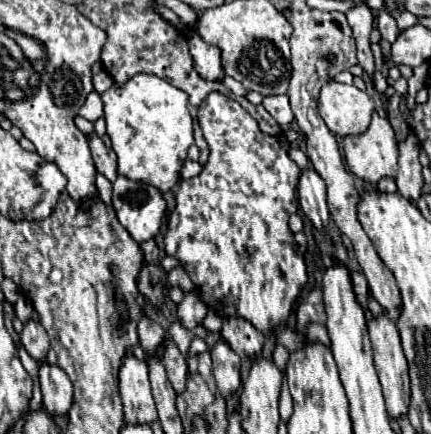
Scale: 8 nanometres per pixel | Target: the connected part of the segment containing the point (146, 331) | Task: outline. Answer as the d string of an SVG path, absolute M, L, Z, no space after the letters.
M142 316L142 322L140 322L140 346L148 354L154 354L154 350L164 342L164 334L166 332L164 332L162 326L158 326L150 318Z

